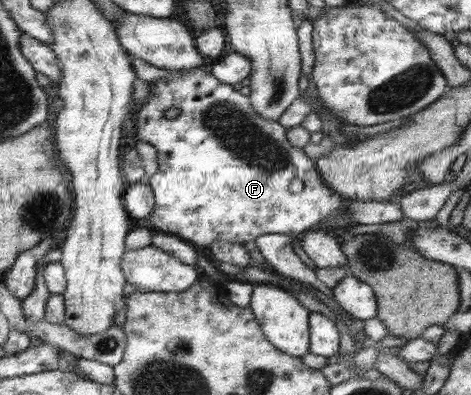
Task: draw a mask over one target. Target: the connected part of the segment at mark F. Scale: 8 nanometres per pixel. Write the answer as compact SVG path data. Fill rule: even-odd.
M207 67L197 68L195 70L171 71L171 77L167 79L159 79L153 83L147 84L151 86L149 97L140 100L141 109L135 114L133 124L136 127L137 140L139 143L148 143L156 149L158 169L156 173L147 178L145 182L151 187L154 194L154 207L151 214L145 218L151 222L154 230L167 233L194 246L207 247L214 242L233 242L235 244L244 244L249 240L255 240L260 234L285 234L294 238L296 234L311 231L315 229L320 222L326 220L330 214L334 214L338 208L342 208L344 200L339 193L332 191L318 174L318 170L314 161L305 155L301 149L297 149L286 142L286 131L277 121L265 120L261 118L249 104L248 96L241 95L238 90L234 90L231 86L221 84L217 78L213 78ZM167 108L177 108L179 114L173 119L163 117L163 112Z

